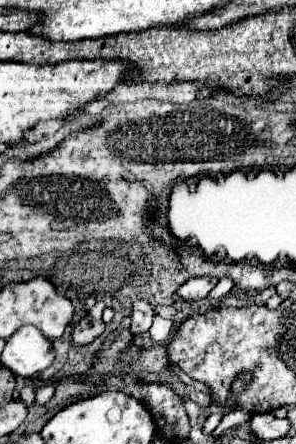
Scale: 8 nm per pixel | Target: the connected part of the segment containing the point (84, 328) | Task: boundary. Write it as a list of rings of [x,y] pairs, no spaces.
[[[98,301],[90,313],[74,327],[72,331],[72,339],[74,343],[78,345],[86,345],[86,343],[92,343],[102,331],[104,331],[104,321],[102,321],[102,313],[106,305],[102,301]]]

